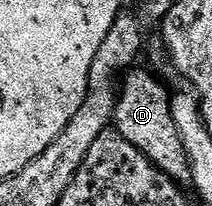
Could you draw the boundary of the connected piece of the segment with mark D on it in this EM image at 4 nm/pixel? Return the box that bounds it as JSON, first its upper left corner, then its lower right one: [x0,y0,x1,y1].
[114,71,191,186]

